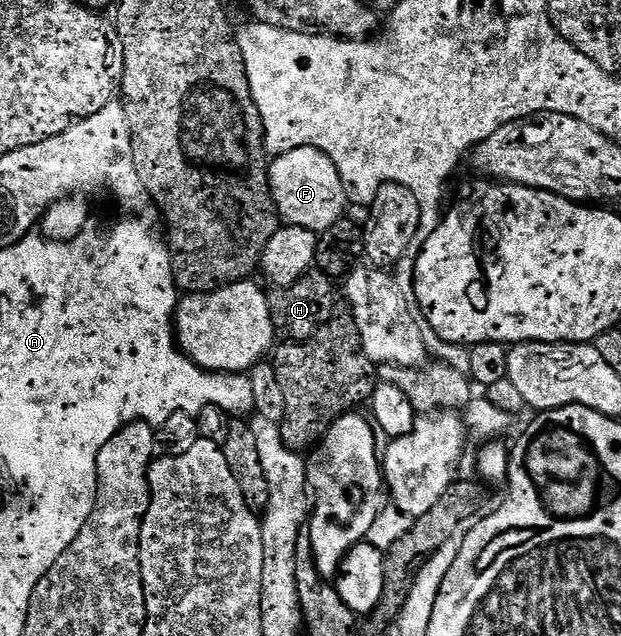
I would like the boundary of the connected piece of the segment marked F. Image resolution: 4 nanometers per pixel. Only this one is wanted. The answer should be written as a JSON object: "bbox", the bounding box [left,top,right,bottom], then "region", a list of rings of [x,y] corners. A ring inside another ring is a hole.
{"bbox":[267,146,348,234],"region":[[[311,146],[277,155],[269,163],[267,182],[275,209],[287,225],[305,227],[319,234],[337,225],[348,207],[346,188],[336,172],[336,166],[328,155]]]}

